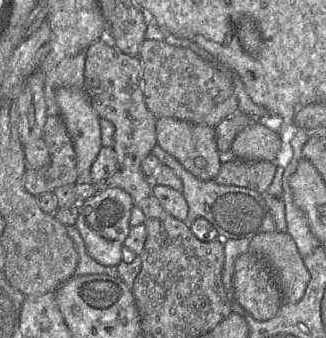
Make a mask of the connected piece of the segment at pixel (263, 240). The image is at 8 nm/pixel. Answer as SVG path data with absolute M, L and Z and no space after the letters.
M260 233L250 240L249 250L262 257L269 266L283 303L295 304L302 299L310 280L310 273L288 233Z

